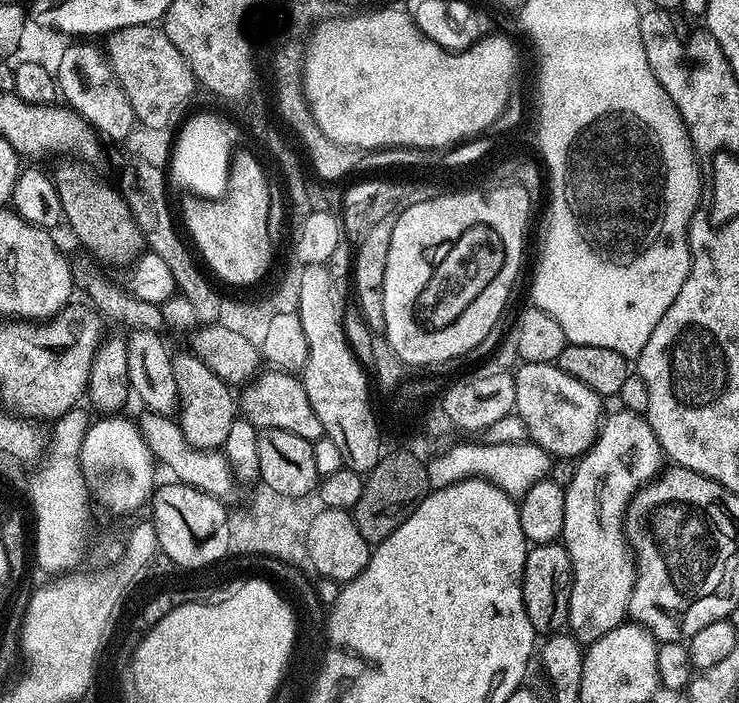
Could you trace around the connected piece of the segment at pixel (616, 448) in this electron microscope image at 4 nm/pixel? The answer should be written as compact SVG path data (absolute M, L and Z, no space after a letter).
M619 411L603 417L596 440L579 457L573 480L564 490L566 518L562 543L572 563L567 627L585 646L602 638L602 634L610 634L629 615L638 563L626 531L628 508L637 492L652 484L666 464L647 419L638 412Z

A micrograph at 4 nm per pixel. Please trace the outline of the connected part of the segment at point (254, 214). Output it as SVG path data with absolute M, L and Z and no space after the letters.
M237 151L233 155L229 168L228 189L220 199L197 199L184 210L184 224L192 235L195 251L199 259L208 263L207 271L228 284L256 284L268 272L272 264L272 235L265 228L264 219L267 213L274 208L272 201L272 188L268 185L268 176L260 165L260 160L252 152Z

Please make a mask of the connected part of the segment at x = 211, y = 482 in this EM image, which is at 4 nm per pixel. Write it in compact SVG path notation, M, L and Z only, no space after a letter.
M147 410L141 413L141 416L138 416L138 423L140 431L144 433L144 441L148 443L153 457L161 465L164 463L170 471L176 472L175 479L179 483L189 484L217 498L225 498L224 496L231 494L234 477L232 467L224 457L223 451L195 448L193 444L186 442L186 434L182 434L179 423L171 416L162 416Z

